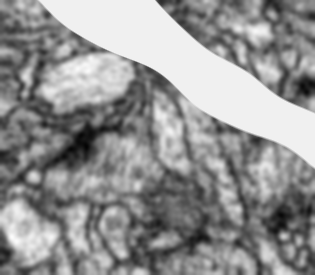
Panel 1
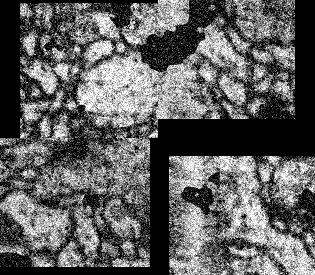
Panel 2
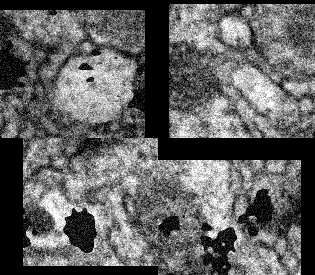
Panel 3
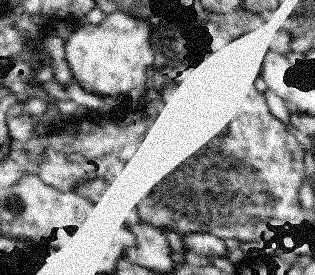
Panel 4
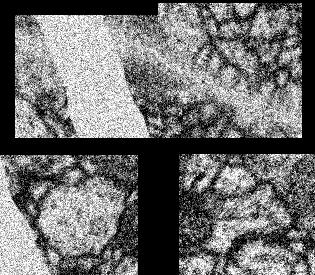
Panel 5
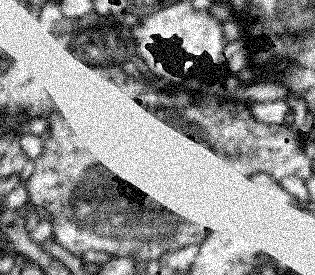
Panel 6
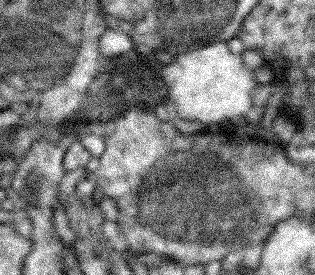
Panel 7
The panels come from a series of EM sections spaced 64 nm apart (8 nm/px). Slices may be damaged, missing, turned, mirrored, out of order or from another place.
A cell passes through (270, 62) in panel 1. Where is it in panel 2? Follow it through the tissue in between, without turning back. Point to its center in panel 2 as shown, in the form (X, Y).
(233, 91)

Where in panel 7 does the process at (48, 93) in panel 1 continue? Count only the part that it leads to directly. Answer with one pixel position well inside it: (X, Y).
(211, 85)

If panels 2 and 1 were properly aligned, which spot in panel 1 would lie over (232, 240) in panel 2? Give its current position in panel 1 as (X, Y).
(212, 231)

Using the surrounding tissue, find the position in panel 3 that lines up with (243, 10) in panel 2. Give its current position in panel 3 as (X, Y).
(274, 41)

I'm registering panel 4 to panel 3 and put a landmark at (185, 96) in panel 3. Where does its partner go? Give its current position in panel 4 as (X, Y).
(168, 60)

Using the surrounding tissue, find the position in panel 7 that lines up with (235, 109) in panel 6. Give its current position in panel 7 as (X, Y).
(270, 152)

